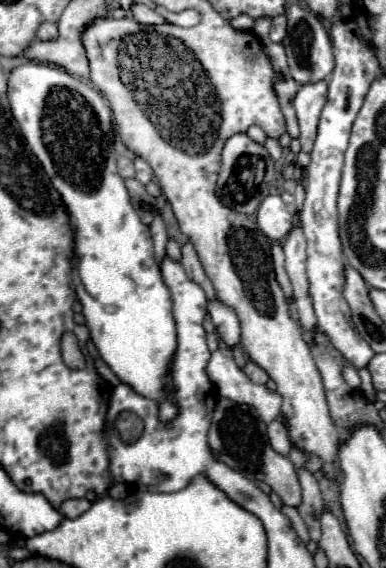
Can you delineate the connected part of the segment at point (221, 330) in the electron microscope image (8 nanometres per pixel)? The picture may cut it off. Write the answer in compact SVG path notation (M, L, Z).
M213 299L213 301L209 301L207 311L209 311L209 315L211 315L211 321L215 323L217 335L219 335L229 347L237 345L237 343L239 343L239 319L237 319L235 309L229 307L227 303L219 301L219 299Z

